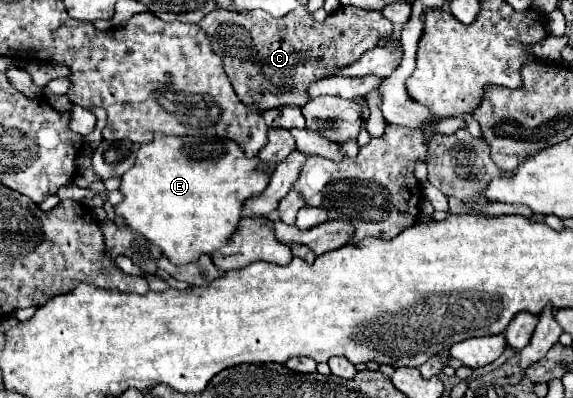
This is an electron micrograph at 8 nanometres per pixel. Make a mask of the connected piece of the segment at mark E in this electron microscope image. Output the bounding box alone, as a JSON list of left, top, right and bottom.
[114,132,270,264]

